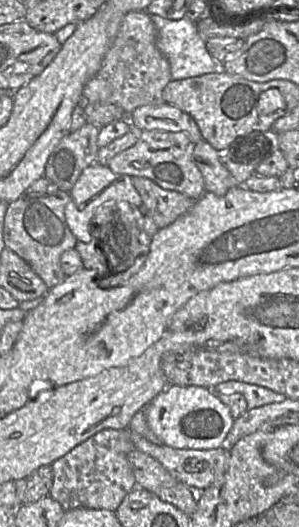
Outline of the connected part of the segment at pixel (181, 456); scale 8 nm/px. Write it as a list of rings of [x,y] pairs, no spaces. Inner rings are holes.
[[[130,432],[135,449],[157,460],[178,482],[192,490],[204,490],[220,480],[227,471],[230,452],[219,448],[212,450],[176,449],[165,444],[154,444],[135,432]]]

